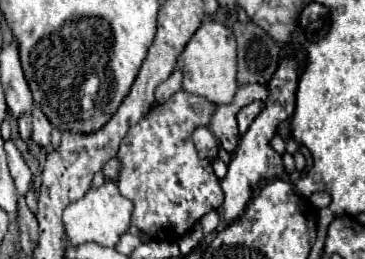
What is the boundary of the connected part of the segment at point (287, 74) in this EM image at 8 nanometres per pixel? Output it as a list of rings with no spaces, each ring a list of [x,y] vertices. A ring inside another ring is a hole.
[[[286,57],[274,77],[268,81],[268,99],[262,109],[262,113],[254,119],[254,123],[248,127],[248,131],[242,135],[238,149],[234,151],[234,157],[228,165],[228,173],[224,177],[222,191],[224,191],[224,203],[222,203],[222,217],[226,223],[234,223],[246,209],[250,197],[252,197],[252,187],[256,187],[262,179],[262,173],[284,173],[282,157],[268,145],[272,135],[276,133],[278,125],[286,121],[294,113],[294,99],[296,99],[296,87],[298,87],[298,61],[294,57]]]

